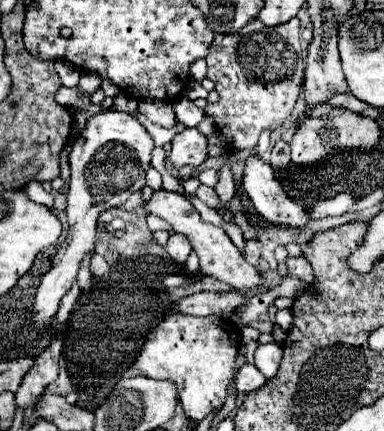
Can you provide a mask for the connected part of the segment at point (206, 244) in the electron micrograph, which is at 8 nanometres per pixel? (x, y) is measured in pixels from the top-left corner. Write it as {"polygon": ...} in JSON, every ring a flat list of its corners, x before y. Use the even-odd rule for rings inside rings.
{"polygon":[[157,190,153,192,153,196,149,200,143,202,143,210,145,214,155,214,163,220,167,220,171,224,171,228,179,234,183,234,193,250,197,252,199,256,199,264,201,264,201,274,205,276,213,276,221,282,225,282,227,286,231,288,239,288,239,290,245,290,245,288,253,288,261,282,261,274,259,270,255,270,245,258,243,254,237,250,237,246,231,242,231,238,227,236,227,232,223,228,217,228,213,224,207,224,201,220,199,212,195,210,195,206,191,204,191,200,183,194,177,194,177,192,169,192,169,190]]}

